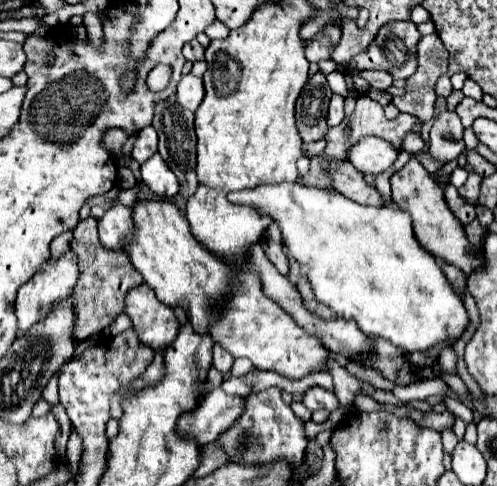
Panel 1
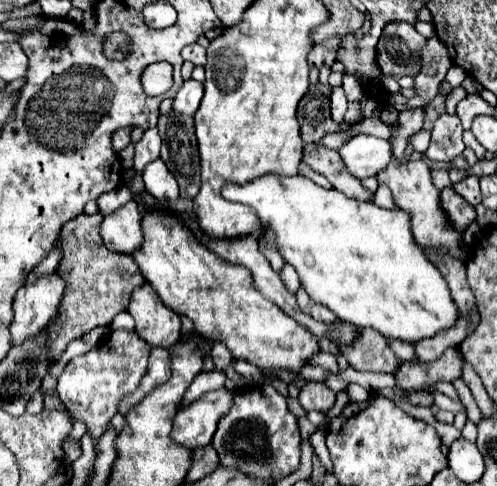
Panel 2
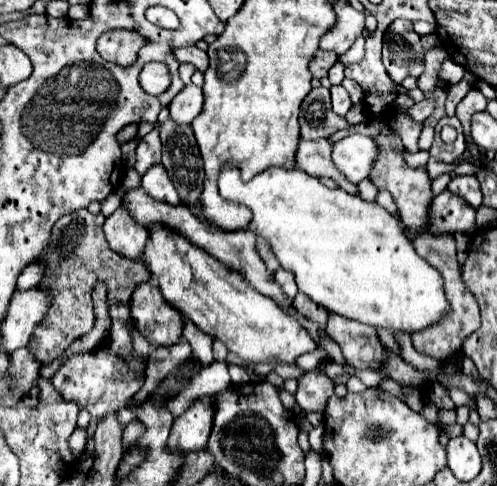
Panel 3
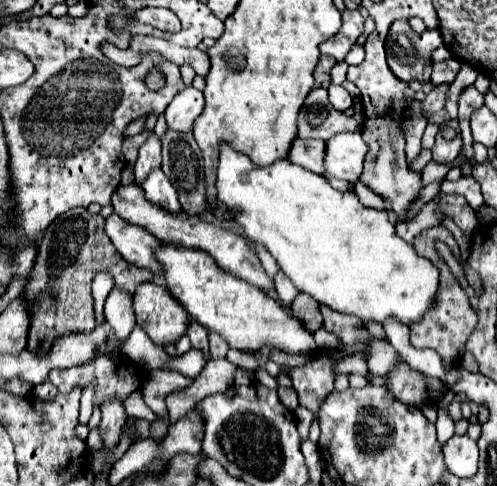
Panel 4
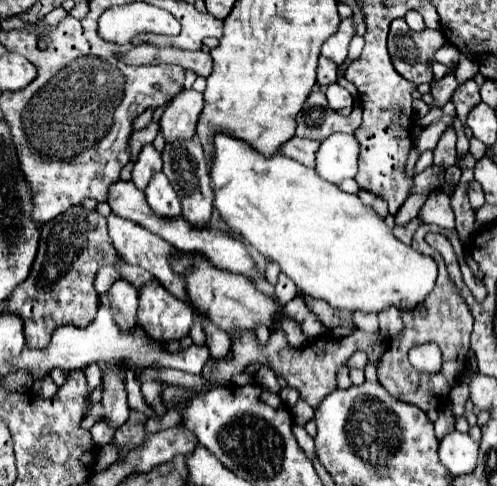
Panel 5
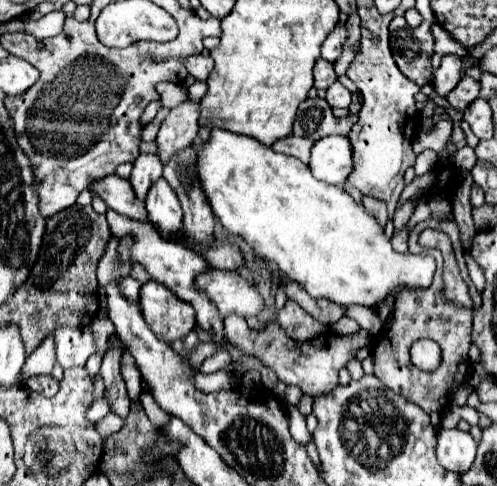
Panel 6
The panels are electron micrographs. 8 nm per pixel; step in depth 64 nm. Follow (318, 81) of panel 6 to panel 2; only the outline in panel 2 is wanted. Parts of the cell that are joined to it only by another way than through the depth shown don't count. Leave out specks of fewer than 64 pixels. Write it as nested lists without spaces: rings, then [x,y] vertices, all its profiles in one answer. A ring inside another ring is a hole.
[[[332,36],[320,44],[314,44],[314,48],[308,54],[308,64],[310,68],[322,68],[322,66],[332,66],[336,62],[336,52],[338,52],[340,38]]]

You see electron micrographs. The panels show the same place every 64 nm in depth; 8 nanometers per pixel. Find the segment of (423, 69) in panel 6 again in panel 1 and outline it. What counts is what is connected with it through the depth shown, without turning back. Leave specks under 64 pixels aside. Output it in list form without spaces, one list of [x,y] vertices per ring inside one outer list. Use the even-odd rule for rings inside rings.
[[[390,22],[380,28],[372,44],[350,60],[348,70],[386,70],[394,80],[402,80],[416,72],[416,44],[420,32],[414,22]]]

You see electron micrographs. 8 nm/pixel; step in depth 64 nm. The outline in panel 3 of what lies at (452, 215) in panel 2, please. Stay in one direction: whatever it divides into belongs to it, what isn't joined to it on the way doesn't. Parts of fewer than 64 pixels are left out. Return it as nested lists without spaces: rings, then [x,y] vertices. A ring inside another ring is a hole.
[[[448,190],[434,198],[430,211],[428,231],[434,234],[468,232],[476,224],[476,210]]]

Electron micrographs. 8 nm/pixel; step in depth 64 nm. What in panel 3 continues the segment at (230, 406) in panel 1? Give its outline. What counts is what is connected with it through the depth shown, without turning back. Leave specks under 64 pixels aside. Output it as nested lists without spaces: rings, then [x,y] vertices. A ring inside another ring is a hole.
[[[204,396],[196,400],[182,416],[174,420],[168,446],[182,452],[198,452],[208,444],[214,422],[216,396]]]

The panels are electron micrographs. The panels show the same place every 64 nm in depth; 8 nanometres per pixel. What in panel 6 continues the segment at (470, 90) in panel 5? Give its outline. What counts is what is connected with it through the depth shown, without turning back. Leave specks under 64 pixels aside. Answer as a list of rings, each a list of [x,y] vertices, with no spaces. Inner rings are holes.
[[[464,76],[464,78],[460,80],[460,84],[448,94],[446,100],[450,102],[450,106],[452,106],[454,110],[464,112],[464,110],[478,98],[478,92],[480,92],[480,84],[478,84],[474,78]]]

